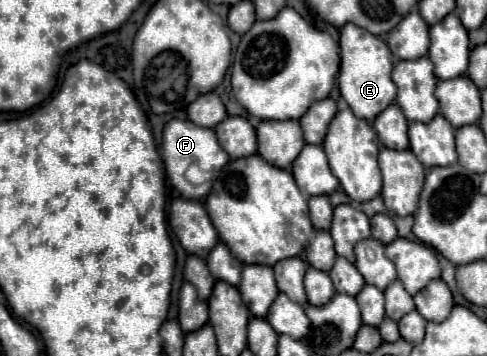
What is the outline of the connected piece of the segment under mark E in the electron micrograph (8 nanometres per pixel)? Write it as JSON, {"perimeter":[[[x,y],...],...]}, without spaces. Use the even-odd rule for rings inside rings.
{"perimeter":[[[346,23],[340,29],[340,71],[338,71],[338,89],[340,95],[344,97],[344,101],[348,103],[348,107],[354,111],[354,115],[358,115],[360,119],[374,119],[380,111],[384,111],[396,97],[396,87],[394,81],[390,79],[392,73],[392,53],[386,47],[386,41],[368,33],[366,29],[360,29],[354,23]]]}

